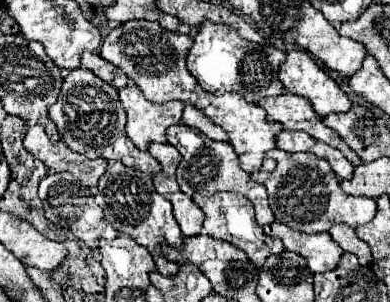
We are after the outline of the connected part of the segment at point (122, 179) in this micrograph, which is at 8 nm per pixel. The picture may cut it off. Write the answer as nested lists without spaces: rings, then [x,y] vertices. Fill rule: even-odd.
[[[109,161],[109,169],[101,175],[101,181],[97,183],[97,193],[93,195],[97,205],[103,209],[105,219],[121,233],[131,235],[139,245],[151,251],[153,261],[157,265],[157,271],[161,275],[175,275],[179,265],[171,263],[161,253],[161,243],[167,241],[169,245],[179,247],[181,245],[181,231],[173,217],[173,209],[167,199],[163,199],[151,181],[151,175],[141,173],[137,169],[125,167],[121,161]]]

